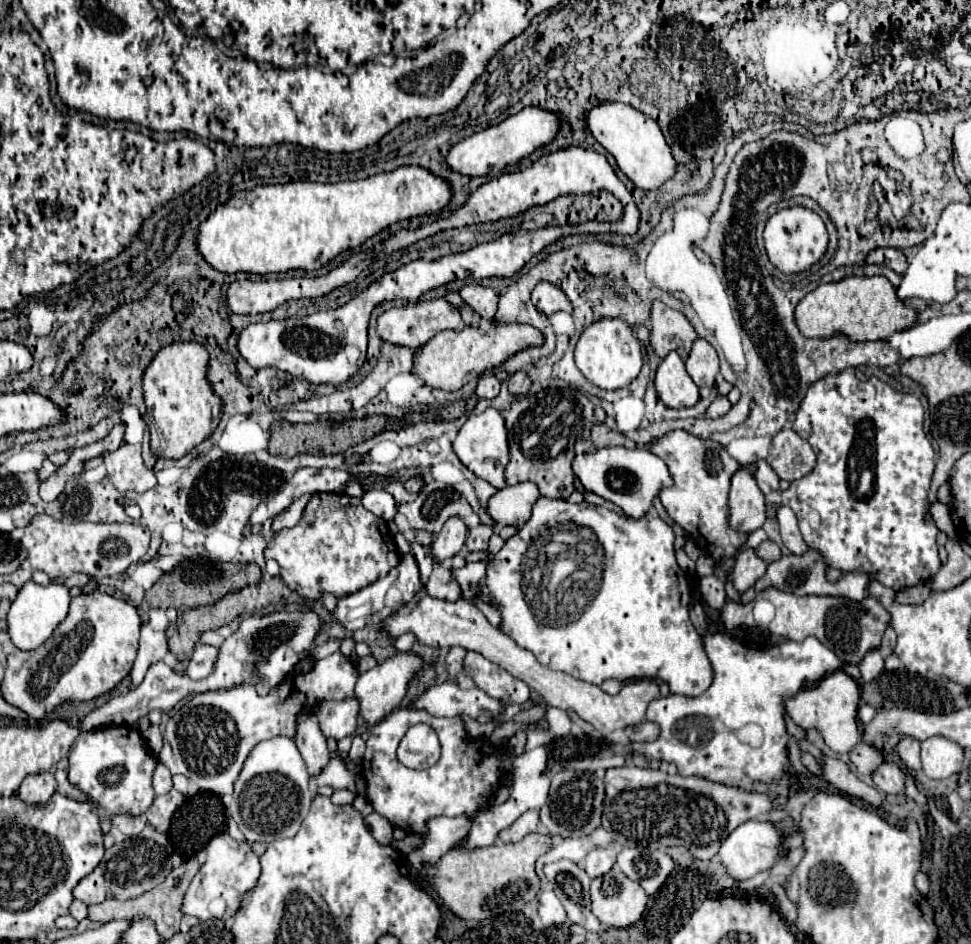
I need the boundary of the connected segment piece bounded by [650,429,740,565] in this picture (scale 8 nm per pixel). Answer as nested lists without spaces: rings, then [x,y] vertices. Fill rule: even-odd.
[[[674,429],[664,437],[650,443],[650,451],[658,455],[670,471],[674,481],[672,487],[658,493],[664,509],[676,521],[700,551],[710,555],[716,565],[726,563],[736,555],[736,541],[730,541],[730,521],[728,521],[728,489],[730,477],[740,467],[726,449],[716,441],[702,441],[684,429]]]

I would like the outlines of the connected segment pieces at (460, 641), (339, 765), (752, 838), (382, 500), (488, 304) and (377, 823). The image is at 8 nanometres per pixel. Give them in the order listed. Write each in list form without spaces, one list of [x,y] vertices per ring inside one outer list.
[[[424,597],[416,603],[416,607],[398,611],[398,613],[390,615],[386,621],[382,621],[382,635],[386,635],[388,639],[398,639],[404,633],[414,633],[416,641],[422,645],[428,645],[428,647],[460,645],[468,651],[482,653],[486,659],[498,663],[502,669],[506,669],[516,679],[522,679],[530,689],[540,693],[544,697],[544,701],[550,703],[552,707],[558,707],[564,711],[574,709],[584,721],[592,723],[596,727],[596,731],[600,731],[600,735],[604,735],[604,737],[608,737],[616,729],[624,729],[624,727],[642,723],[648,703],[660,695],[658,683],[652,679],[628,681],[628,683],[624,683],[624,687],[618,695],[610,697],[594,683],[586,683],[586,681],[574,679],[568,673],[548,669],[548,667],[540,665],[530,651],[518,647],[508,635],[504,635],[502,631],[492,627],[488,623],[488,619],[482,615],[482,611],[478,607],[474,607],[468,599],[450,603],[450,601],[434,599],[434,597]]]
[[[332,757],[328,761],[328,765],[316,777],[312,777],[312,785],[316,785],[316,787],[330,785],[334,789],[350,789],[350,791],[356,791],[354,777],[348,773],[348,769],[344,767],[344,763],[340,759],[336,759],[336,757]]]
[[[746,821],[740,827],[736,827],[726,841],[722,841],[718,855],[722,857],[724,867],[734,879],[746,881],[756,873],[774,867],[774,863],[780,859],[778,845],[780,845],[780,833],[770,821]]]
[[[372,487],[362,495],[362,505],[376,517],[388,521],[396,513],[396,501],[390,493],[386,493],[382,487]]]
[[[464,285],[460,291],[460,297],[486,321],[494,319],[496,305],[498,305],[498,293],[484,285]]]
[[[374,811],[366,817],[366,823],[368,823],[374,839],[378,839],[378,843],[382,843],[382,845],[392,843],[392,823],[386,817],[382,817]]]

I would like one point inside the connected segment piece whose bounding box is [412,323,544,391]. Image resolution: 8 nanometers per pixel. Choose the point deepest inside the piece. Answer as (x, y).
(453, 358)

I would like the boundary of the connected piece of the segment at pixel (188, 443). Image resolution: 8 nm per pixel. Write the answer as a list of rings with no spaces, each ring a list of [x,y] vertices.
[[[172,343],[162,347],[146,367],[142,391],[146,407],[152,407],[148,413],[152,455],[180,459],[216,429],[222,415],[222,403],[206,383],[206,359],[208,351],[200,343]]]

